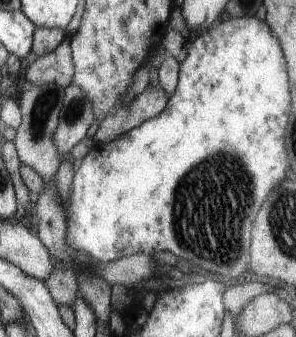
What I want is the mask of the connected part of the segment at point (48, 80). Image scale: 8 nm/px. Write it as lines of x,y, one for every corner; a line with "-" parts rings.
69,35
52,50
40,57
30,57
30,65
25,70
25,79
32,86
54,84
65,87
71,83
73,65

